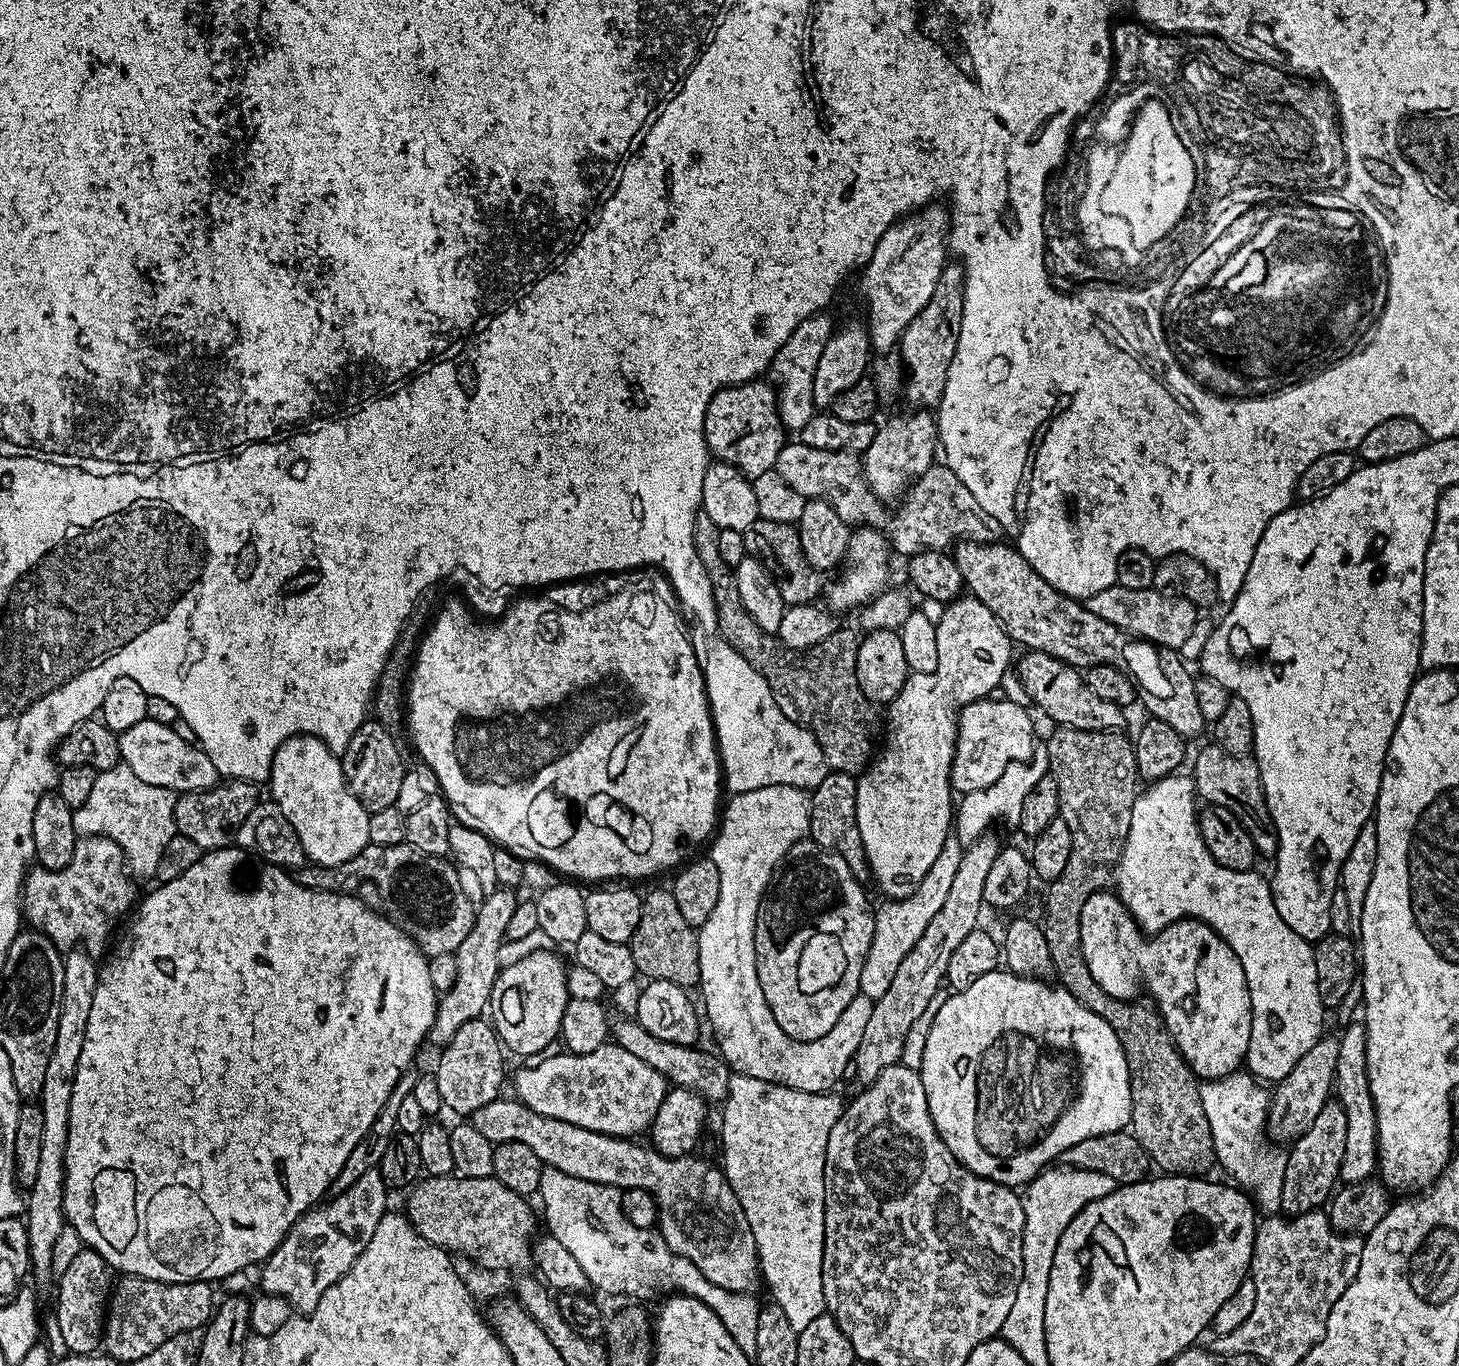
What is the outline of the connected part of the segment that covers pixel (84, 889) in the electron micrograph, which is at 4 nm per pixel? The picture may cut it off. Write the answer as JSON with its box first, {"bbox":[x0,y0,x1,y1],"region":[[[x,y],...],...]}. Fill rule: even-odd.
{"bbox":[22,836,137,958],"region":[[[82,836],[74,846],[74,858],[66,866],[53,872],[39,866],[29,867],[22,889],[22,916],[32,923],[29,925],[35,931],[46,934],[57,948],[81,948],[89,956],[100,958],[109,947],[108,939],[116,923],[124,915],[127,917],[137,903],[135,883],[126,867],[124,852],[113,840],[105,836]]]}

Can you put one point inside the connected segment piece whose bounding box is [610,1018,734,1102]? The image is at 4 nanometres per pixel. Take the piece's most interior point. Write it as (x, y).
(683, 1066)

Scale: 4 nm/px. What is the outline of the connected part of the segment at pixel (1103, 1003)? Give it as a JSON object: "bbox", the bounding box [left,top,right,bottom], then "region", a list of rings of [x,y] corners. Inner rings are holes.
{"bbox":[1042,726,1217,1177],"region":[[[1056,726],[1051,729],[1052,737],[1048,740],[1048,757],[1046,763],[1050,769],[1051,775],[1056,777],[1058,782],[1058,792],[1060,794],[1060,814],[1062,818],[1066,818],[1066,826],[1070,826],[1070,834],[1074,837],[1074,846],[1070,846],[1070,862],[1066,862],[1066,870],[1062,870],[1062,874],[1058,874],[1056,880],[1051,881],[1047,885],[1048,897],[1044,900],[1044,920],[1042,919],[1042,927],[1046,934],[1046,942],[1050,946],[1050,958],[1052,959],[1052,972],[1057,976],[1059,987],[1064,988],[1070,994],[1074,994],[1074,998],[1078,998],[1078,1002],[1082,1002],[1082,1006],[1086,1006],[1090,1010],[1094,1010],[1094,1014],[1098,1014],[1106,1022],[1110,1022],[1110,1030],[1114,1030],[1114,1034],[1118,1034],[1118,1042],[1122,1046],[1122,1050],[1126,1054],[1126,1062],[1128,1063],[1128,1073],[1130,1074],[1130,1098],[1132,1099],[1132,1118],[1130,1121],[1130,1131],[1133,1136],[1138,1138],[1138,1142],[1146,1150],[1149,1161],[1153,1165],[1160,1167],[1159,1171],[1164,1174],[1175,1174],[1178,1176],[1199,1176],[1203,1177],[1217,1163],[1216,1147],[1214,1146],[1214,1138],[1210,1134],[1210,1122],[1206,1122],[1206,1110],[1202,1110],[1202,1098],[1200,1097],[1200,1084],[1198,1077],[1192,1073],[1192,1068],[1184,1060],[1176,1043],[1173,1042],[1168,1029],[1164,1027],[1164,1019],[1160,1017],[1159,1011],[1151,1003],[1139,1004],[1139,999],[1133,998],[1130,1000],[1119,1000],[1110,994],[1106,994],[1106,990],[1102,990],[1102,986],[1098,986],[1098,982],[1094,982],[1094,977],[1090,975],[1090,966],[1086,966],[1086,958],[1082,954],[1082,934],[1080,933],[1080,919],[1082,918],[1082,906],[1086,906],[1086,898],[1090,898],[1090,894],[1095,892],[1103,892],[1109,887],[1108,884],[1112,880],[1112,868],[1119,865],[1120,856],[1124,852],[1124,847],[1128,841],[1130,834],[1130,814],[1134,810],[1134,802],[1138,795],[1138,773],[1136,770],[1136,749],[1133,741],[1125,735],[1123,731],[1115,732],[1095,732],[1094,730],[1078,730],[1077,728],[1065,728]],[[1072,796],[1084,796],[1084,820],[1078,813],[1072,812]]]}

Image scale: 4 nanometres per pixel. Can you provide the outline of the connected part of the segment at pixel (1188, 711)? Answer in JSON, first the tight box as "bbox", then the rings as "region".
{"bbox":[954,540,1206,738],"region":[[[957,540],[954,545],[956,565],[964,579],[964,587],[974,598],[978,598],[998,618],[998,622],[1008,632],[1008,637],[1017,645],[1025,644],[1025,649],[1033,652],[1045,652],[1062,662],[1071,664],[1073,668],[1081,670],[1090,666],[1105,664],[1118,666],[1122,674],[1126,674],[1136,684],[1139,699],[1146,702],[1149,717],[1153,720],[1166,722],[1166,726],[1178,730],[1178,734],[1185,738],[1200,736],[1206,728],[1202,718],[1202,709],[1198,706],[1196,693],[1197,677],[1188,673],[1186,665],[1180,661],[1181,653],[1174,648],[1162,648],[1148,640],[1141,640],[1131,632],[1124,632],[1118,626],[1106,622],[1106,618],[1098,618],[1081,601],[1073,600],[1071,596],[1062,594],[1046,578],[1042,578],[1026,562],[1026,558],[1011,543],[1005,542],[983,544],[977,540]]]}

